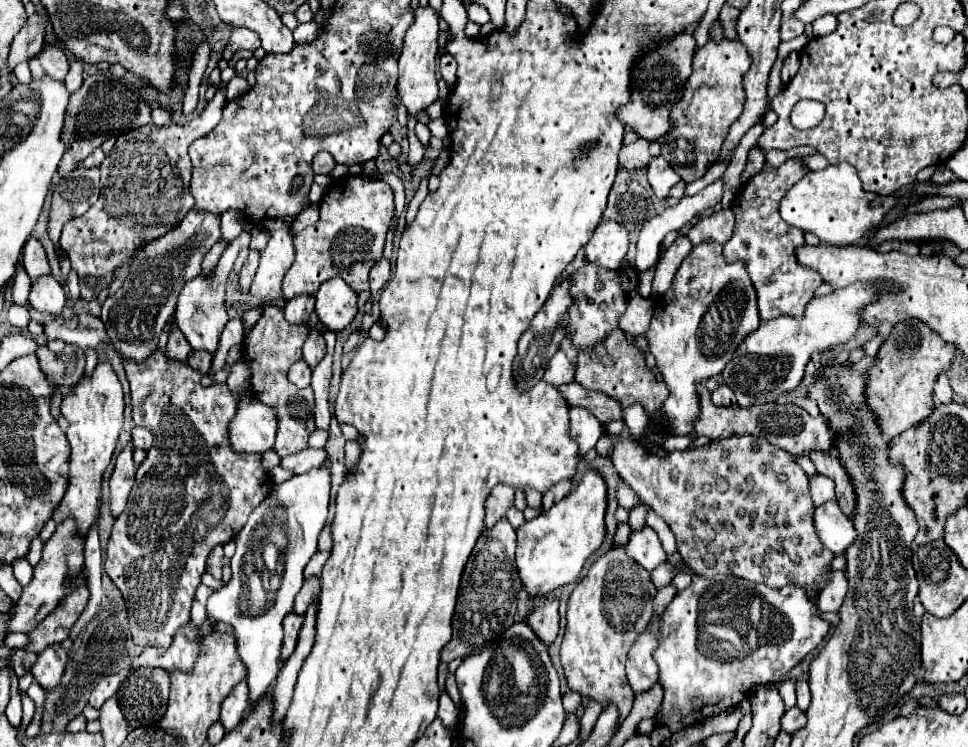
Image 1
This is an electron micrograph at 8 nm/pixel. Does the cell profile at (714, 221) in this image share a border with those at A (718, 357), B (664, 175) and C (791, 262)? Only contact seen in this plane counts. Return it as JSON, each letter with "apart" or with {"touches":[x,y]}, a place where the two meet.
{"A":{"touches":[708,241]},"B":"apart","C":{"touches":[733,225]}}

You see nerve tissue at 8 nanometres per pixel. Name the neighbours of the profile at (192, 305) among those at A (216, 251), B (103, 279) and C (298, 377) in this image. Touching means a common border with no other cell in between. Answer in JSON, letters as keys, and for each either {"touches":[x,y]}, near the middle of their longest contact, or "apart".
{"A":{"touches":[217,265]},"B":"apart","C":"apart"}

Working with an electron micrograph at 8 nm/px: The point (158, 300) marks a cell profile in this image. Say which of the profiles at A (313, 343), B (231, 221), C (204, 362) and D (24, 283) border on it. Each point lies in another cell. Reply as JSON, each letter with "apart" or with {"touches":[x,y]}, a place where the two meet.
{"A":"apart","B":{"touches":[220,226]},"C":"apart","D":"apart"}

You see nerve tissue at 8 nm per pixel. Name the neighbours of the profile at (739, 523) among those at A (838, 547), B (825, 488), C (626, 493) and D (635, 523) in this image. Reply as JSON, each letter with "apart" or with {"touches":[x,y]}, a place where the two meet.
{"A":{"touches":[819,535]},"B":{"touches":[810,492]},"C":{"touches":[632,489]},"D":{"touches":[645,504]}}

